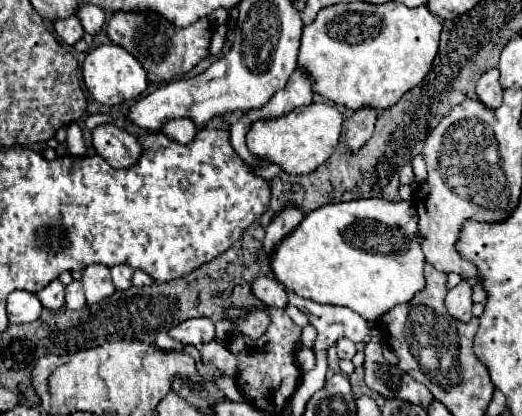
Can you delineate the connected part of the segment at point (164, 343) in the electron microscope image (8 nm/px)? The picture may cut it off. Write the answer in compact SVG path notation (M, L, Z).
M160 333L160 335L156 337L156 345L158 345L160 349L164 349L164 351L168 351L168 349L182 351L182 349L184 349L184 343L180 343L180 341L172 339L172 337L170 337L170 335L166 335L166 333Z

